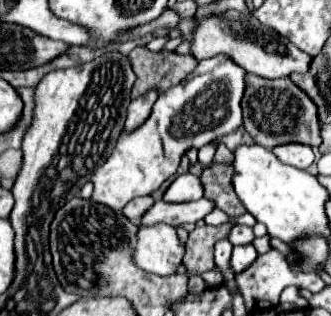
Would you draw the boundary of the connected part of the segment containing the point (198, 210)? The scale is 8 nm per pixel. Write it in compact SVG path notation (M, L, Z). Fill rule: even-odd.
M199 199L199 201L189 201L189 203L167 203L167 201L157 201L147 215L143 215L141 223L167 223L173 227L179 227L183 223L195 223L203 219L207 213L215 209L215 203L209 199Z

